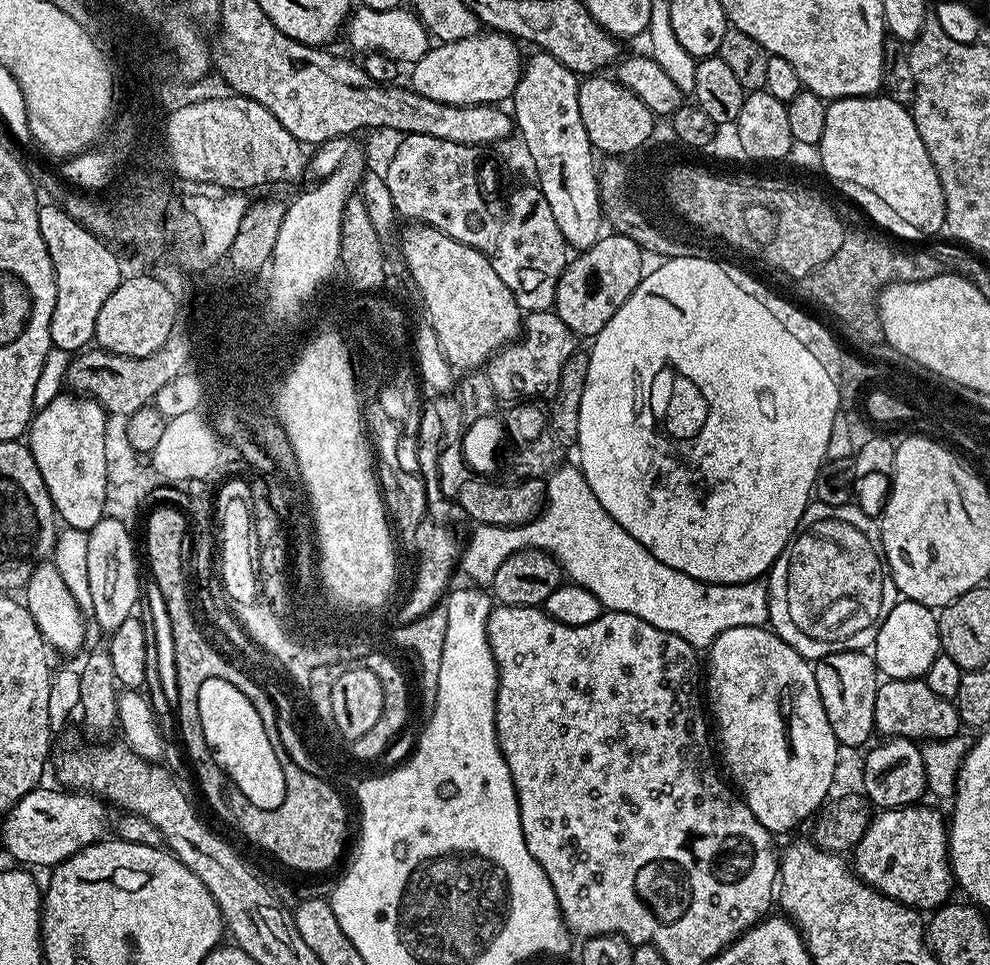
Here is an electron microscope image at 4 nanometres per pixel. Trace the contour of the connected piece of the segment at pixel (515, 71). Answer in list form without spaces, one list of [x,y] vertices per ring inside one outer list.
[[[491,30],[433,45],[411,67],[410,86],[423,97],[448,105],[507,103],[516,92],[523,72],[524,54],[518,47],[513,37]]]

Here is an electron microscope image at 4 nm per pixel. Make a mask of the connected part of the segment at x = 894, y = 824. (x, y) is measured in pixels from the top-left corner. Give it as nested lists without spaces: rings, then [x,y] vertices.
[[[909,806],[906,808],[890,808],[880,810],[871,817],[868,828],[862,834],[854,849],[854,871],[864,883],[881,892],[883,896],[891,896],[900,904],[907,904],[917,910],[935,910],[942,904],[949,903],[948,896],[954,892],[952,861],[948,858],[948,824],[932,808]]]

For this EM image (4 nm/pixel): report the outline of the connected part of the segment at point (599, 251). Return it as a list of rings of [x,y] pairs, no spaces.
[[[610,232],[577,256],[569,261],[559,279],[554,310],[576,335],[595,338],[643,280],[644,253],[631,238]]]

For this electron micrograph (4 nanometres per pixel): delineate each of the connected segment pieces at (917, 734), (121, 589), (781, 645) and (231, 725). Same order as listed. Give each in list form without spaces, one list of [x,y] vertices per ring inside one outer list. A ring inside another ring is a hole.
[[[923,678],[915,680],[889,680],[881,683],[874,698],[874,722],[876,732],[881,737],[905,736],[908,740],[948,739],[961,731],[962,725],[955,703],[946,698],[938,698]]]
[[[105,518],[96,525],[93,526],[91,532],[88,533],[88,550],[86,552],[86,568],[87,573],[90,574],[90,598],[92,599],[92,607],[90,609],[90,614],[96,618],[96,624],[101,628],[105,634],[111,634],[112,632],[118,630],[118,626],[122,626],[122,622],[126,622],[126,618],[130,618],[137,611],[136,603],[140,600],[140,568],[136,565],[136,548],[138,552],[138,544],[132,541],[132,536],[128,533],[129,525],[122,520],[113,520],[111,518]]]
[[[764,626],[726,630],[710,645],[706,655],[708,655],[708,664],[706,660],[706,700],[710,705],[710,716],[714,721],[715,731],[716,728],[720,731],[720,744],[724,747],[724,764],[732,771],[732,776],[736,779],[737,784],[735,784],[735,787],[742,793],[742,799],[754,814],[754,818],[758,818],[758,822],[762,822],[762,826],[766,826],[766,830],[770,833],[788,832],[791,828],[798,827],[809,815],[808,820],[829,799],[831,779],[834,776],[838,745],[834,738],[834,730],[830,730],[830,722],[826,718],[822,698],[818,694],[815,667],[805,660],[802,654],[798,654],[798,650],[794,650],[784,639]]]
[[[206,678],[202,682],[202,690],[198,690],[198,718],[202,718],[202,734],[206,734],[206,742],[222,770],[246,794],[254,806],[262,810],[274,810],[282,806],[286,795],[286,780],[282,774],[282,766],[278,762],[278,754],[270,744],[266,734],[266,726],[262,726],[262,718],[248,697],[234,682],[226,682],[226,678]]]

